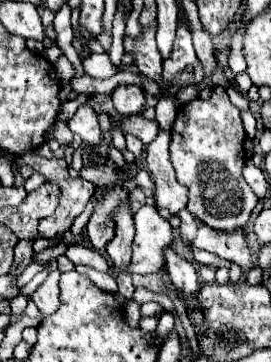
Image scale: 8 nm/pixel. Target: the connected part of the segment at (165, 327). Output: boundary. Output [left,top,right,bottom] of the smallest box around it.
[154,312,174,346]

